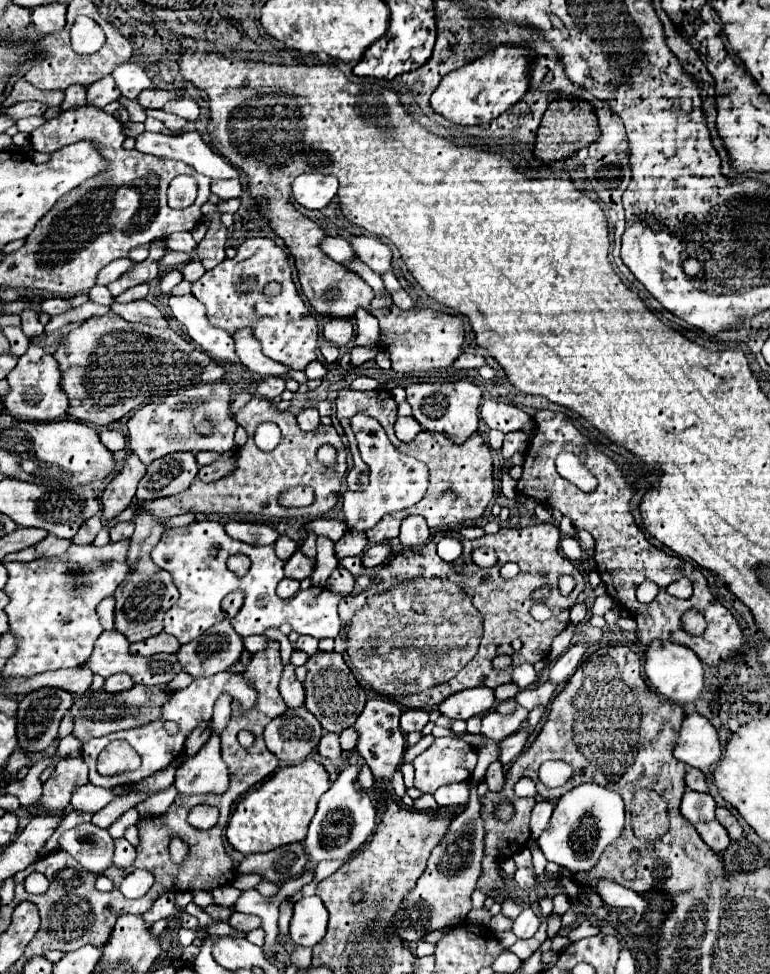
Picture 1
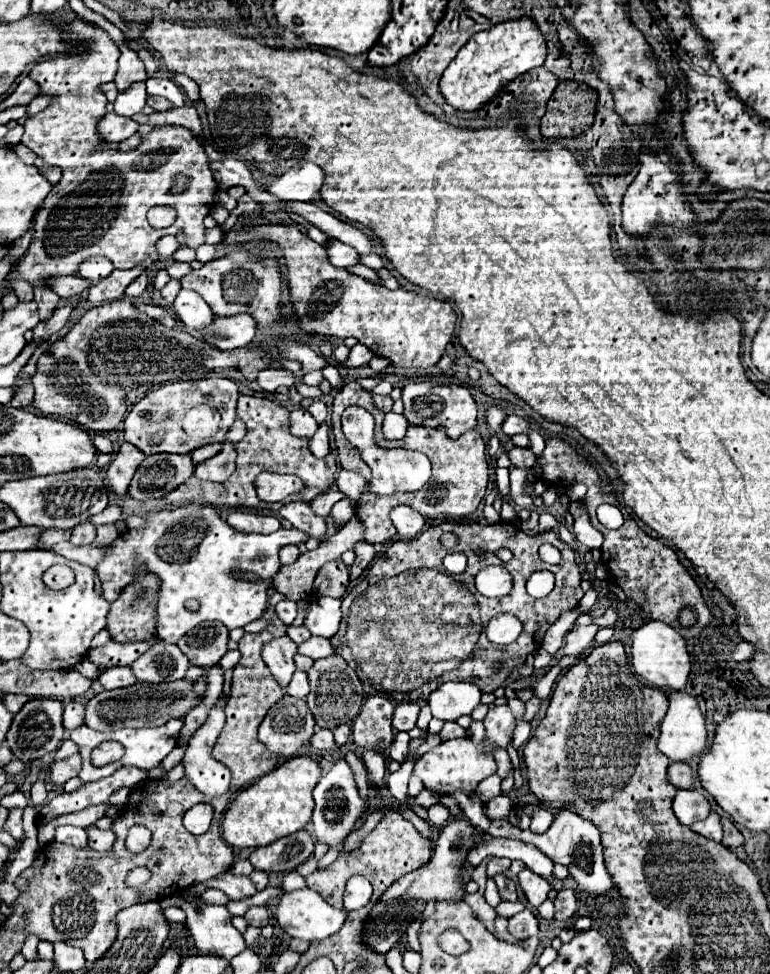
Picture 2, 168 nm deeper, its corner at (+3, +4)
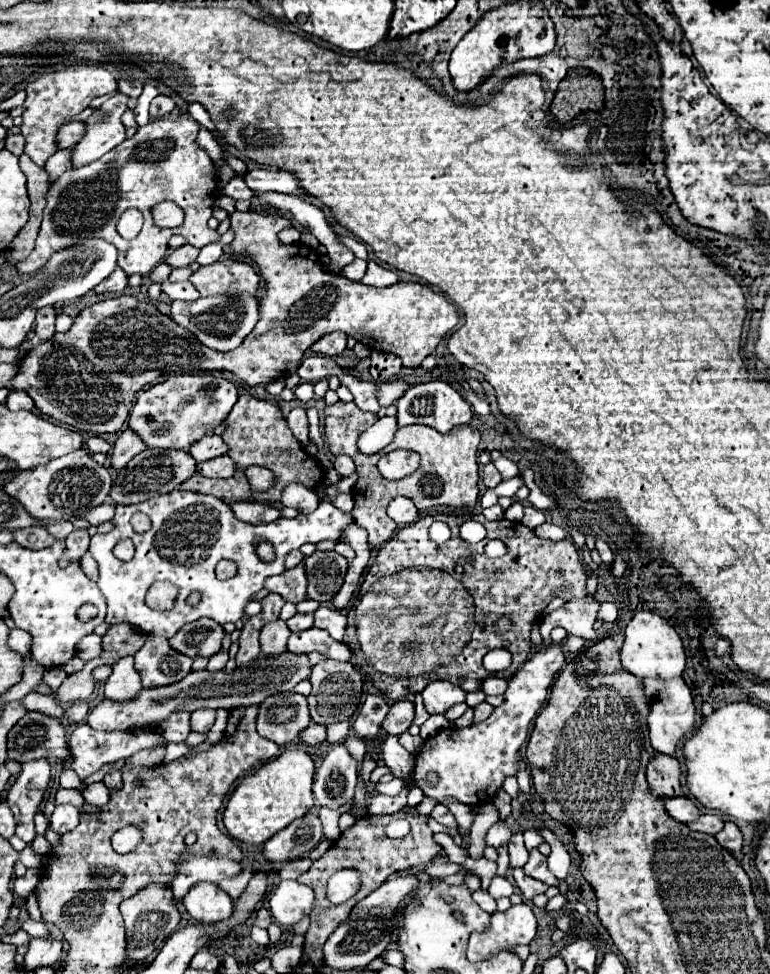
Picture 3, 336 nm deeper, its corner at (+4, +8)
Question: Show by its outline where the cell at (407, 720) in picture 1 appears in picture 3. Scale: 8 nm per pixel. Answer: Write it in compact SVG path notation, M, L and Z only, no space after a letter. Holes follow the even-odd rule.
M398 700L390 706L390 712L386 716L386 722L382 722L382 728L392 736L404 734L412 726L412 718L414 718L414 704L410 700Z

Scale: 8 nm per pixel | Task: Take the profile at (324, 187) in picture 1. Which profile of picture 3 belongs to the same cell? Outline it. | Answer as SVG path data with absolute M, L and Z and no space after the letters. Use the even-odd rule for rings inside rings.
M250 170L246 174L246 184L254 192L282 192L282 194L296 194L300 192L300 180L294 172L286 170Z

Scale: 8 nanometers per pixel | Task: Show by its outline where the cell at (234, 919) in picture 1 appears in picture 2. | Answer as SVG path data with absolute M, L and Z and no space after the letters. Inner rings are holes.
M265 906L261 908L251 908L247 914L245 914L245 920L249 926L257 926L257 928L263 928L269 924L269 912Z

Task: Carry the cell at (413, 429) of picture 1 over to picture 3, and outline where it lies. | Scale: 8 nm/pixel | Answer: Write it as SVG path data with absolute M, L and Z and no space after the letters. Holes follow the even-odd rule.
M382 416L376 424L372 424L358 440L358 450L364 454L374 454L388 446L394 440L394 434L398 430L398 422L394 416Z

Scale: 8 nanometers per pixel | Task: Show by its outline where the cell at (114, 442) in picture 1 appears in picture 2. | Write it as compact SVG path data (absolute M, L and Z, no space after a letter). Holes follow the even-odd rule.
M95 434L95 436L93 436L93 444L95 444L97 452L113 454L113 444L111 444L111 440L109 440L107 436L103 436L103 434Z

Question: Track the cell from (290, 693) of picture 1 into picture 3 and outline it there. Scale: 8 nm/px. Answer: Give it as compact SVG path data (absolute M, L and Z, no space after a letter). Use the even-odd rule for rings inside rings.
M270 622L260 632L260 646L264 656L280 656L286 652L286 642L290 638L290 628L282 622Z

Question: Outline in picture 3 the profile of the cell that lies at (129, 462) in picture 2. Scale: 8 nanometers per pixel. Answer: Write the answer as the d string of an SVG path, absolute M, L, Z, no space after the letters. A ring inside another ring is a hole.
M130 428L122 430L120 436L118 436L118 440L116 440L116 444L114 444L112 456L110 456L112 466L114 466L116 470L122 470L122 468L124 468L136 454L140 454L142 450L146 450L146 444L142 444L140 438L138 438Z

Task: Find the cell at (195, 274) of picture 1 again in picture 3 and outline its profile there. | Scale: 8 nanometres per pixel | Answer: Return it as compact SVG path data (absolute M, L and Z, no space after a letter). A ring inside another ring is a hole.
M160 262L156 268L154 268L154 272L150 274L150 278L154 280L154 282L164 282L168 276L170 276L170 272L172 272L174 268L170 266L170 264L166 264L166 262Z

